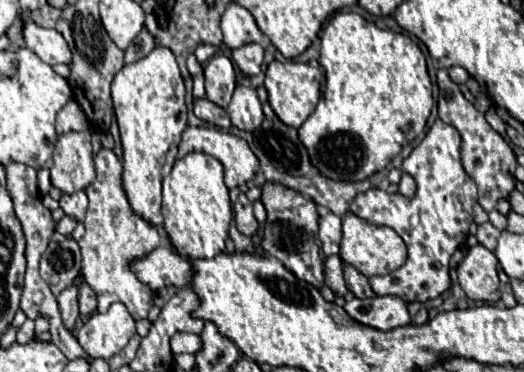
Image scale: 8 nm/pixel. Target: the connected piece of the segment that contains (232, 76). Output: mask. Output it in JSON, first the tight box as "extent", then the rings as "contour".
{"extent":[204,53,236,109],"contour":[[[216,53],[204,65],[204,81],[206,81],[206,99],[226,109],[232,91],[236,87],[236,73],[232,61],[226,55]]]}

